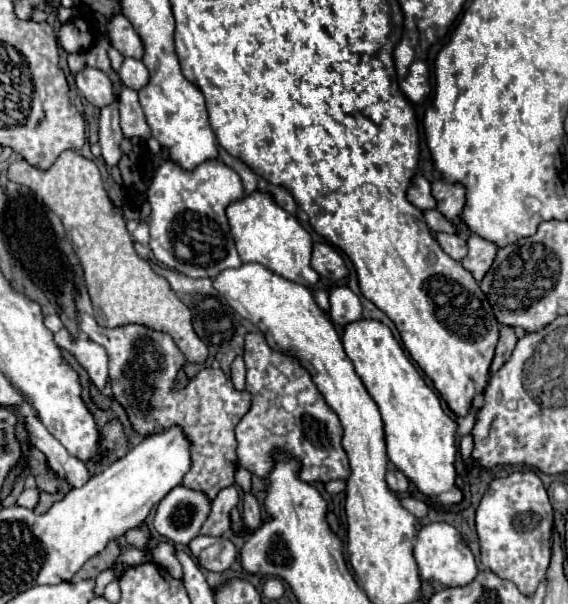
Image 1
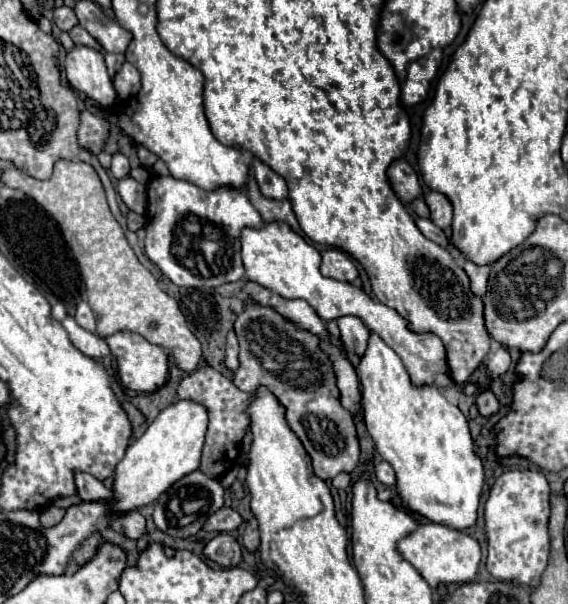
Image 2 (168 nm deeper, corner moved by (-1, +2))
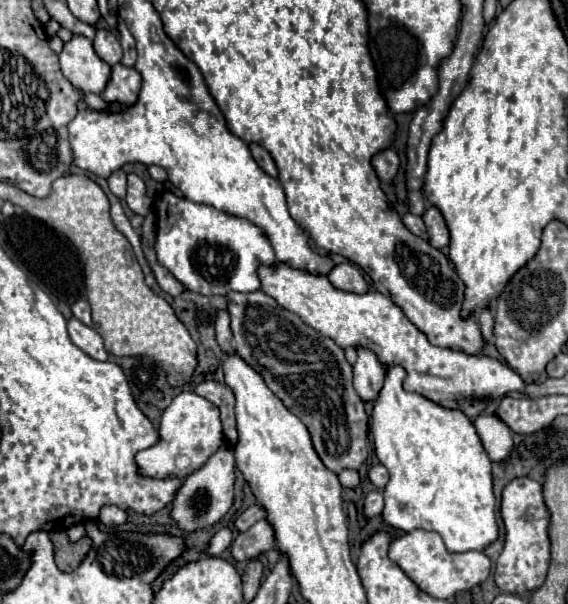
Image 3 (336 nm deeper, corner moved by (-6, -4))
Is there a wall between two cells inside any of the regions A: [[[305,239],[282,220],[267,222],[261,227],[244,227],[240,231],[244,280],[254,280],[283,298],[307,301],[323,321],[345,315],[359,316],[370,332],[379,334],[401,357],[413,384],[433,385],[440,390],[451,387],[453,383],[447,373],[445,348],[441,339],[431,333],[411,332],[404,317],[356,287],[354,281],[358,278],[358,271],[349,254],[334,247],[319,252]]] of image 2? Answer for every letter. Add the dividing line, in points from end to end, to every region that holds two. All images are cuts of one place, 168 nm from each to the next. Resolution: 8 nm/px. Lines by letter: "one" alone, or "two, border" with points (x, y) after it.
A: two, border (321, 252), (319, 270), (325, 276), (353, 283)

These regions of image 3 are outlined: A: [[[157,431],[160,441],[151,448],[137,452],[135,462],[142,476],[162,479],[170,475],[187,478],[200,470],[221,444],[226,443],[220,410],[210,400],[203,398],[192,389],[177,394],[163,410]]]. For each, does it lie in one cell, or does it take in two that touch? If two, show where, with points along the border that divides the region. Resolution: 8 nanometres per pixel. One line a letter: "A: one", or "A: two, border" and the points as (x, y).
A: one

